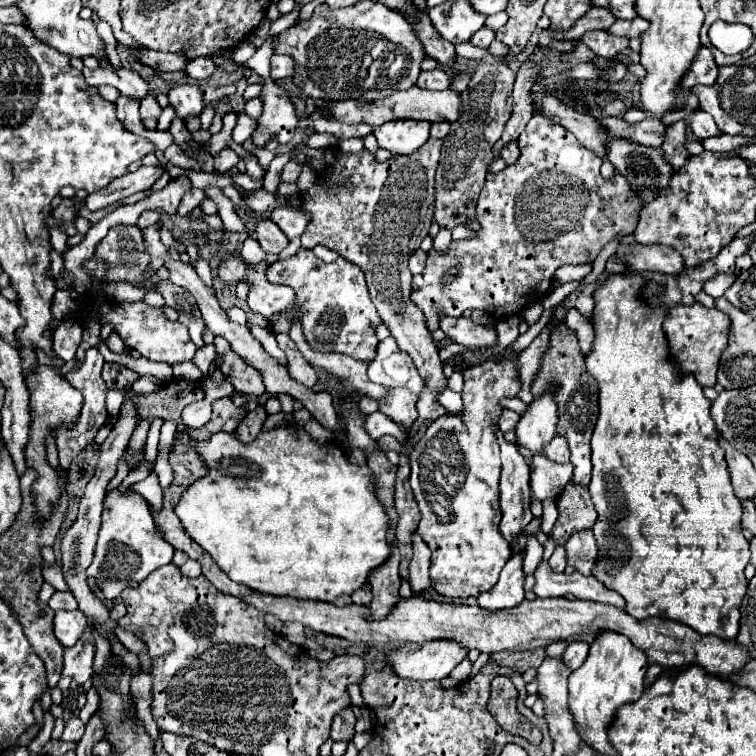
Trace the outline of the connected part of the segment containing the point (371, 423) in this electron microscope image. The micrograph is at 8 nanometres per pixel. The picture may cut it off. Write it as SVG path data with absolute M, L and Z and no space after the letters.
M375 411L367 417L367 433L373 437L373 439L379 439L381 435L393 435L399 443L403 441L403 433L399 431L399 427L395 425L393 419L387 419L385 415L381 415L381 411Z

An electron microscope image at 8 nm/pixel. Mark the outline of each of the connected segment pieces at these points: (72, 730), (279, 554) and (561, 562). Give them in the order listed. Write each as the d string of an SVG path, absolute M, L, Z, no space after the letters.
M73 715L67 723L65 723L65 731L61 735L63 741L79 741L85 733L85 723L79 719L79 715Z
M295 423L261 431L251 443L243 443L235 433L223 431L205 441L191 439L187 433L189 431L177 431L175 439L195 447L209 473L183 491L175 513L189 537L197 541L235 583L267 595L335 601L339 595L351 595L359 589L367 581L369 571L387 559L389 547L385 533L389 519L373 495L371 469L367 465L351 465L333 441L321 445Z
M561 545L555 547L555 551L553 551L551 559L549 559L549 565L551 565L551 569L557 571L557 573L563 573L563 569L567 567L567 563L565 563L565 549L563 549Z

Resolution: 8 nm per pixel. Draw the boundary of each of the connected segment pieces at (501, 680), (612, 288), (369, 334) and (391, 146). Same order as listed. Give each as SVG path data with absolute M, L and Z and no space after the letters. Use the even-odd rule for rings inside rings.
M497 677L491 683L491 697L489 697L489 711L497 719L497 723L519 737L525 737L529 743L539 745L543 735L539 727L535 727L527 717L517 711L517 689L513 687L509 677Z
M631 271L627 275L609 275L603 283L593 293L593 329L595 329L595 341L591 345L591 351L585 355L585 365L587 373L595 377L599 385L599 417L595 423L593 439L591 439L591 449L593 449L593 479L589 483L589 493L593 497L595 509L599 513L593 533L597 539L599 547L599 559L595 563L595 577L605 583L607 587L613 587L625 601L627 601L627 613L643 619L643 617L663 617L663 619L673 619L679 623L689 625L697 633L703 635L717 635L723 639L735 639L739 631L739 607L743 601L743 595L747 593L747 579L743 575L745 565L749 563L751 551L749 551L749 541L741 533L741 503L735 499L731 481L729 481L729 471L727 471L727 461L723 447L719 445L719 433L715 427L715 421L711 417L711 401L703 395L703 387L695 381L695 375L681 373L675 361L671 359L669 351L669 341L663 331L663 319L667 315L667 307L649 307L643 297L641 289L647 285L647 277L639 275L637 271Z
M299 249L297 255L269 265L267 279L295 289L303 307L303 333L311 347L317 351L339 351L363 361L371 361L375 357L375 347L379 343L375 327L381 319L369 299L365 275L359 267L355 267L355 263L349 263L343 257L333 263L325 263L317 259L311 249Z
M395 119L383 125L375 125L373 133L377 137L379 147L399 155L409 155L417 151L429 139L429 127L431 123L427 121Z

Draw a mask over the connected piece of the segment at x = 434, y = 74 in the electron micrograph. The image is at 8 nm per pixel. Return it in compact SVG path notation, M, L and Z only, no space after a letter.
M433 69L433 71L421 71L417 79L417 87L421 89L433 89L433 91L443 91L451 85L449 75L443 69Z

